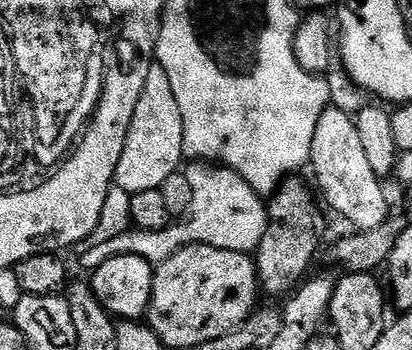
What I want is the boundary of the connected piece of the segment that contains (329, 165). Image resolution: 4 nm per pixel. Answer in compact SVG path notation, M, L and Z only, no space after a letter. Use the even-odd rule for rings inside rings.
M329 106L322 112L313 134L309 164L318 182L316 185L324 203L327 202L331 209L353 224L356 231L379 229L390 219L389 200L383 188L384 183L368 163L354 117L335 107Z

